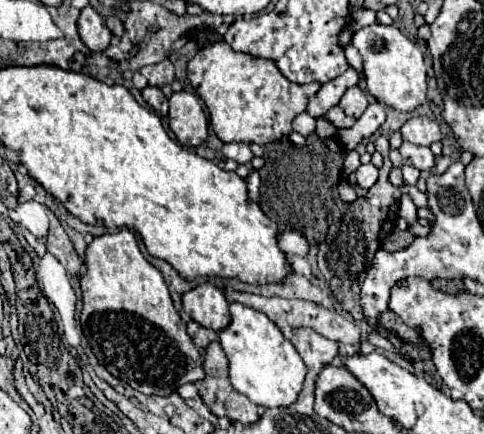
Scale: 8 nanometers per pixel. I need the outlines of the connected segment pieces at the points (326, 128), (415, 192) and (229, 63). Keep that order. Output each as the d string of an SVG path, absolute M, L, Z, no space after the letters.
M319 118L317 119L317 122L316 122L315 132L320 138L324 139L336 134L337 129L328 120L324 118Z
M401 187L401 191L403 193L409 193L411 195L411 199L413 199L413 203L421 209L421 207L427 207L427 195L425 193L421 193L417 187Z
M225 41L203 47L187 65L187 79L209 109L215 135L223 143L273 143L291 133L291 121L305 111L307 99L319 91L319 83L297 85L287 81L277 65L267 59L235 53Z

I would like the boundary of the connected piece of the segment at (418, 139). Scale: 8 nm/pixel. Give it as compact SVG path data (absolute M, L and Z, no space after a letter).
M411 117L403 127L401 135L405 141L415 145L431 145L435 141L441 141L441 129L439 125L429 117Z

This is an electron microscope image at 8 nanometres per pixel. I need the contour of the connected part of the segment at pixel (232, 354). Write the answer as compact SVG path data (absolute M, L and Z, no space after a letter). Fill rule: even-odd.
M231 303L229 311L231 323L219 333L219 343L227 353L229 379L235 391L265 409L293 405L307 375L307 367L293 343L283 337L281 329L265 313L241 303Z

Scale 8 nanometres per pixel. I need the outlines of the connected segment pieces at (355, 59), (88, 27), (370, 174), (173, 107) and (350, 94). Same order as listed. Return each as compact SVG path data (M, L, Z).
M349 45L347 49L345 49L345 59L347 59L347 63L359 73L359 87L365 91L365 77L363 77L363 61L361 61L361 55L359 55L359 51L353 47L353 45Z
M87 5L81 11L81 17L77 21L79 25L79 33L83 43L91 49L91 51L105 51L111 43L111 31L105 25L105 19L91 7Z
M373 163L361 165L361 167L355 171L355 175L357 175L359 187L363 187L363 189L371 189L371 187L377 183L377 167L375 167Z
M179 91L169 97L169 127L185 147L199 147L207 139L207 117L198 96Z
M351 87L349 91L345 91L345 95L339 101L339 107L353 119L359 119L367 107L367 97L359 87Z

